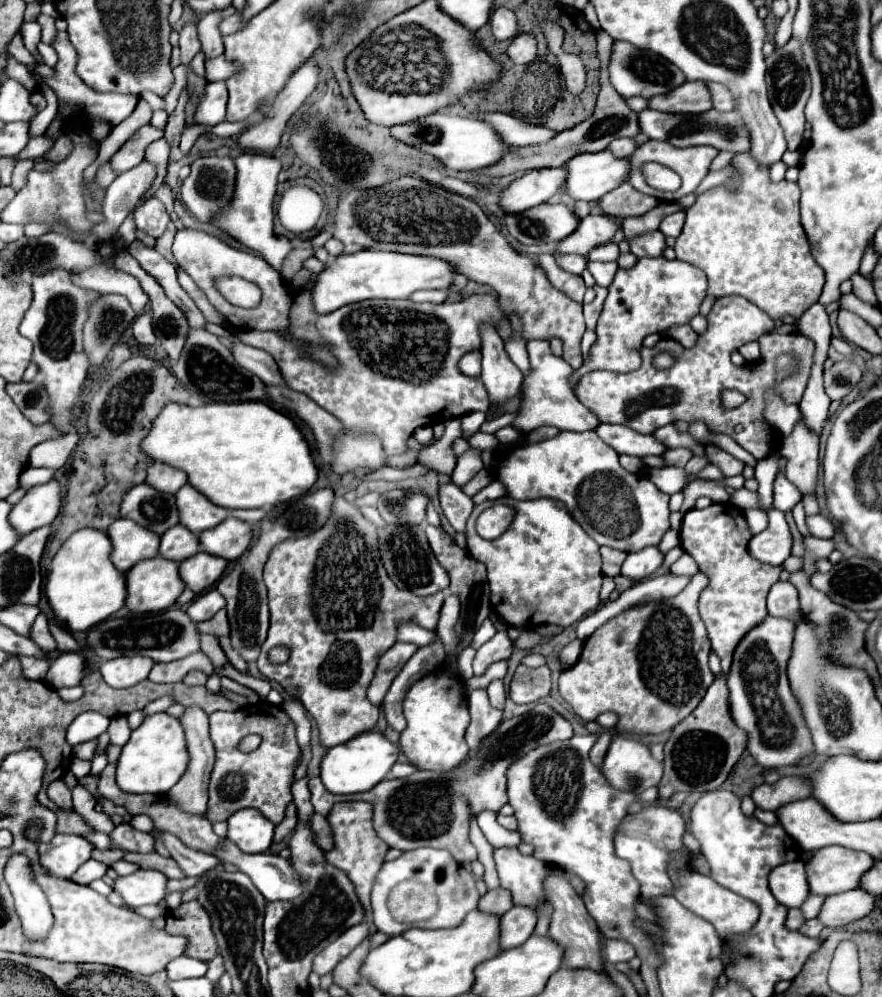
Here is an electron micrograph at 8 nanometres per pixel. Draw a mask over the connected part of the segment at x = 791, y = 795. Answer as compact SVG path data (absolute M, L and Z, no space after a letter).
M785 776L773 786L767 786L767 784L757 786L753 790L751 798L753 798L757 808L775 812L775 810L779 810L785 804L809 798L809 794L811 794L811 790L809 790L809 786L807 786L807 782L803 778Z

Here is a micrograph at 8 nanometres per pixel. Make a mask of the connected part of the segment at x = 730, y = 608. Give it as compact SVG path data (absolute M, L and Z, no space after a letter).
M711 504L705 510L689 510L683 516L681 546L691 554L701 572L709 576L709 586L699 596L699 614L707 626L711 650L719 656L723 672L731 666L731 650L735 650L745 630L767 616L765 598L769 588L779 580L781 566L769 566L753 560L747 554L751 532L739 508L725 508L725 504Z

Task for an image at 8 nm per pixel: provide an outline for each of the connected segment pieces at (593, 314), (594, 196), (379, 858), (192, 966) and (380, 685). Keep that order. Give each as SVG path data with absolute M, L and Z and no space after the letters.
M593 286L593 290L597 292L597 296L595 296L595 300L591 302L591 304L583 304L583 310L585 310L585 322L587 322L587 328L595 328L595 324L597 324L597 318L599 318L599 314L601 314L601 308L603 308L603 300L605 300L605 296L607 296L607 288L601 288L601 286Z
M609 150L595 154L579 154L565 164L565 192L573 200L597 202L609 190L627 180L627 158L615 158Z
M339 802L333 806L331 814L329 814L329 822L335 834L335 846L333 850L329 850L325 854L325 858L333 864L339 866L341 870L347 872L347 876L351 878L351 882L355 882L359 900L363 902L365 910L367 910L367 924L371 926L371 934L375 932L375 926L371 922L371 906L369 906L369 894L373 888L373 882L381 870L383 864L383 856L389 850L389 846L375 834L373 824L371 824L371 816L373 816L373 808L367 802Z
M179 956L175 958L173 962L167 964L165 968L169 980L183 980L183 978L201 978L205 976L207 972L207 964L205 962L199 962L199 960L193 960L189 956Z
M397 642L395 646L391 646L383 658L379 660L379 666L377 666L377 672L375 672L375 678L367 690L367 696L371 698L373 704L381 706L393 678L399 674L399 670L403 668L403 664L415 654L417 646L411 644L411 642Z

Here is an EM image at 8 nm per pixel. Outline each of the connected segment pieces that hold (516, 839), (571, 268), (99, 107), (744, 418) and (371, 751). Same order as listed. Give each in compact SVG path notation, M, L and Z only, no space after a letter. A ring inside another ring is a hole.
M485 812L481 816L477 816L477 824L481 828L481 832L485 834L485 838L489 840L489 844L493 848L503 848L503 846L509 846L509 848L517 848L521 844L521 836L519 832L509 832L507 828L499 826L495 822L495 816L493 812Z
M567 254L567 256L563 256L563 258L557 258L557 264L559 264L563 270L571 272L571 274L583 274L583 270L585 270L585 266L587 266L587 260L585 260L585 258L579 258L579 256L575 256L575 254Z
M59 32L59 34L57 34L57 40L53 42L53 48L55 48L57 54L59 54L59 62L57 62L57 66L55 66L55 76L49 78L49 80L45 80L45 82L55 90L57 98L59 98L59 104L61 104L61 102L71 102L77 112L81 110L81 112L85 112L85 114L89 114L89 116L93 116L93 118L101 118L101 120L109 122L111 126L123 122L123 120L135 110L135 106L137 106L137 102L139 102L139 96L135 96L135 94L115 94L115 92L97 92L97 90L89 88L89 86L77 76L77 72L75 72L77 52L75 52L75 48L71 46L71 42L69 42L69 38L67 38L65 32Z
M723 296L719 300L715 300L711 312L707 314L707 332L699 336L697 344L693 348L683 348L677 340L673 338L663 338L659 340L653 348L647 348L643 346L641 348L641 358L643 358L643 364L639 370L635 372L629 372L629 374L615 374L615 372L605 372L605 370L595 370L593 374L585 376L581 380L581 384L577 386L577 398L597 416L601 418L601 422L605 424L623 424L623 426L629 426L633 428L635 432L641 432L641 434L651 434L655 432L657 428L665 426L665 424L671 424L675 420L685 420L685 422L693 422L693 420L701 420L705 422L711 430L715 432L721 432L721 434L727 434L731 436L741 448L745 448L747 452L751 452L757 460L763 460L773 448L773 444L777 444L777 438L775 438L775 432L773 428L763 422L763 392L769 388L769 386L775 386L775 374L777 374L777 366L775 366L775 358L779 354L795 354L799 358L798 368L791 376L787 376L779 386L779 394L783 394L783 400L785 402L791 402L791 404L799 404L801 396L803 396L803 390L806 389L807 380L809 380L809 370L811 370L811 354L813 354L813 348L815 344L805 338L803 334L799 332L791 332L791 334L781 334L781 332L769 332L773 330L773 320L767 318L767 314L763 310L759 310L755 304L751 304L749 300L743 300L741 296ZM751 340L757 340L759 346L761 346L761 362L759 364L745 364L745 366L733 366L731 364L731 352L735 352L739 346L743 346L745 342L751 342ZM659 352L669 352L675 356L675 364L667 370L659 370L653 366L653 358L659 354ZM723 390L737 390L741 394L747 396L747 402L737 406L737 408L723 408L721 404L721 394ZM735 426L743 426L741 430L737 430Z
M379 732L359 734L353 740L337 744L327 750L327 754L321 760L321 780L331 794L367 792L375 784L387 778L391 766L397 762L397 754L399 754L399 748L391 744L385 738L385 734L379 734Z

